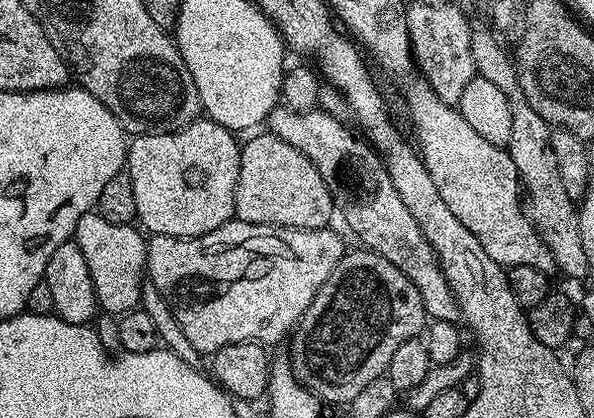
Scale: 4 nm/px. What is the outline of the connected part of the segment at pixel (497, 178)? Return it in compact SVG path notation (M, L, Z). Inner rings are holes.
M417 80L412 83L407 92L408 112L410 120L416 134L416 143L419 157L428 168L429 176L436 186L437 192L444 199L444 204L448 204L452 216L480 240L480 248L496 264L503 268L511 266L527 266L528 268L540 268L548 276L555 273L552 252L545 246L538 235L527 211L524 209L524 202L518 199L520 192L520 179L516 165L510 159L506 148L496 144L488 144L488 140L483 140L477 132L472 129L468 120L453 105L440 100L433 90L424 80Z

